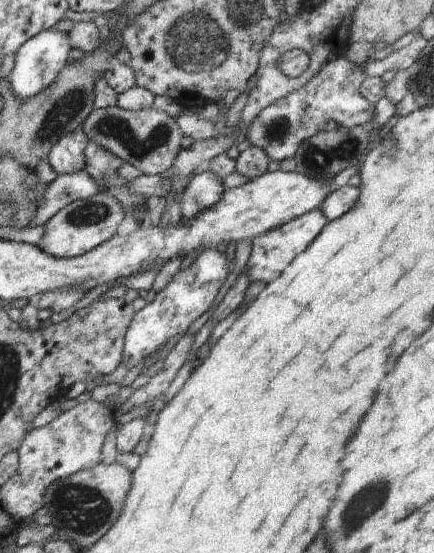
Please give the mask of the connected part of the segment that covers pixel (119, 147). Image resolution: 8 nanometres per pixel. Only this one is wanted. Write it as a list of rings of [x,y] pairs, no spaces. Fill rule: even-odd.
[[[115,105],[104,109],[94,108],[79,127],[89,141],[93,141],[125,163],[132,164],[145,175],[166,173],[181,150],[184,134],[176,119],[155,108],[128,111]]]

